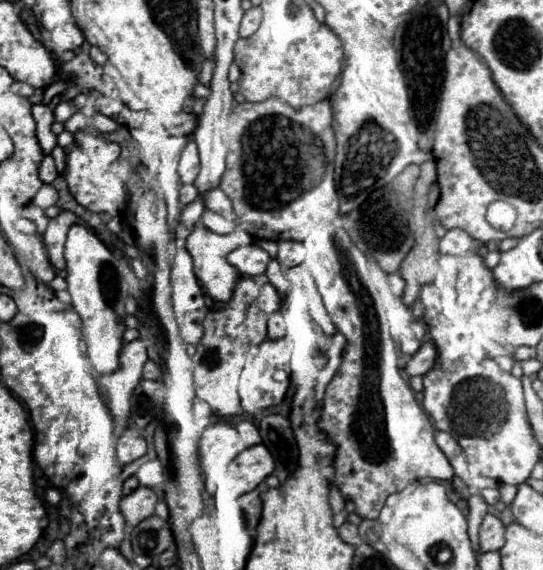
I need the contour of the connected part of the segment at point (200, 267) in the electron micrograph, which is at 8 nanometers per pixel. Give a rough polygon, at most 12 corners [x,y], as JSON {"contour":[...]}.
{"contour":[[204,225],[188,235],[194,271],[212,301],[230,301],[238,271],[228,253],[234,233]]}

